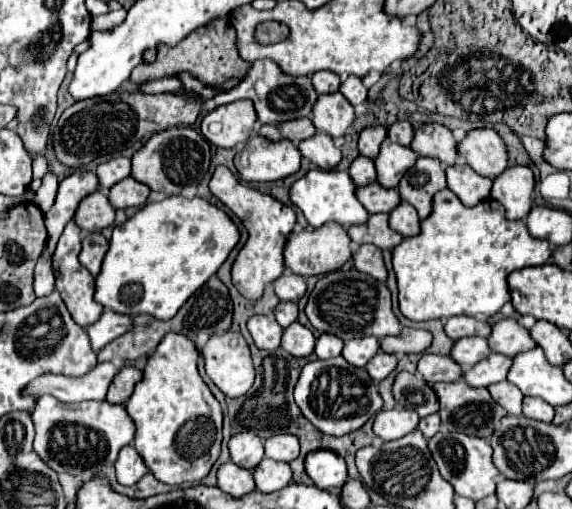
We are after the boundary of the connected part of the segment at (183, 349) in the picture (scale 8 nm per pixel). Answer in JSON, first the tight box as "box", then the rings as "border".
{"box":[127,335,221,485],"border":[[[165,335],[147,359],[143,379],[127,401],[127,411],[137,427],[133,447],[153,475],[169,485],[203,479],[221,449],[221,407],[197,371],[197,357],[199,351],[185,335]]]}

